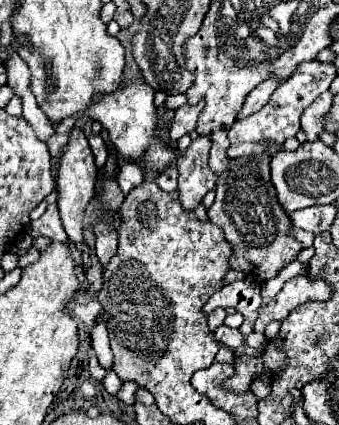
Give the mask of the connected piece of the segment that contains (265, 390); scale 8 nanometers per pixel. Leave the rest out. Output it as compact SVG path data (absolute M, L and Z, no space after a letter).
M259 375L259 377L253 381L251 391L257 395L259 401L267 399L267 397L269 397L269 391L271 391L271 377L269 377L269 375Z

